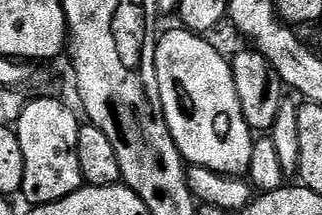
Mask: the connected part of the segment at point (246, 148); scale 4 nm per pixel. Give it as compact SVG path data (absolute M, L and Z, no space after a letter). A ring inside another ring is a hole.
M176 29L177 31L169 31L160 36L157 41L157 52L155 53L155 73L159 81L159 97L163 101L163 113L167 121L167 129L171 129L171 137L175 141L175 145L179 149L182 159L186 164L202 167L203 169L211 169L215 173L223 173L224 175L244 176L251 165L251 149L253 148L254 132L250 131L247 121L243 117L243 109L239 109L239 93L235 93L235 77L231 77L231 69L229 68L230 60L224 59L215 48L208 42L208 38L195 35L192 31L184 29Z

